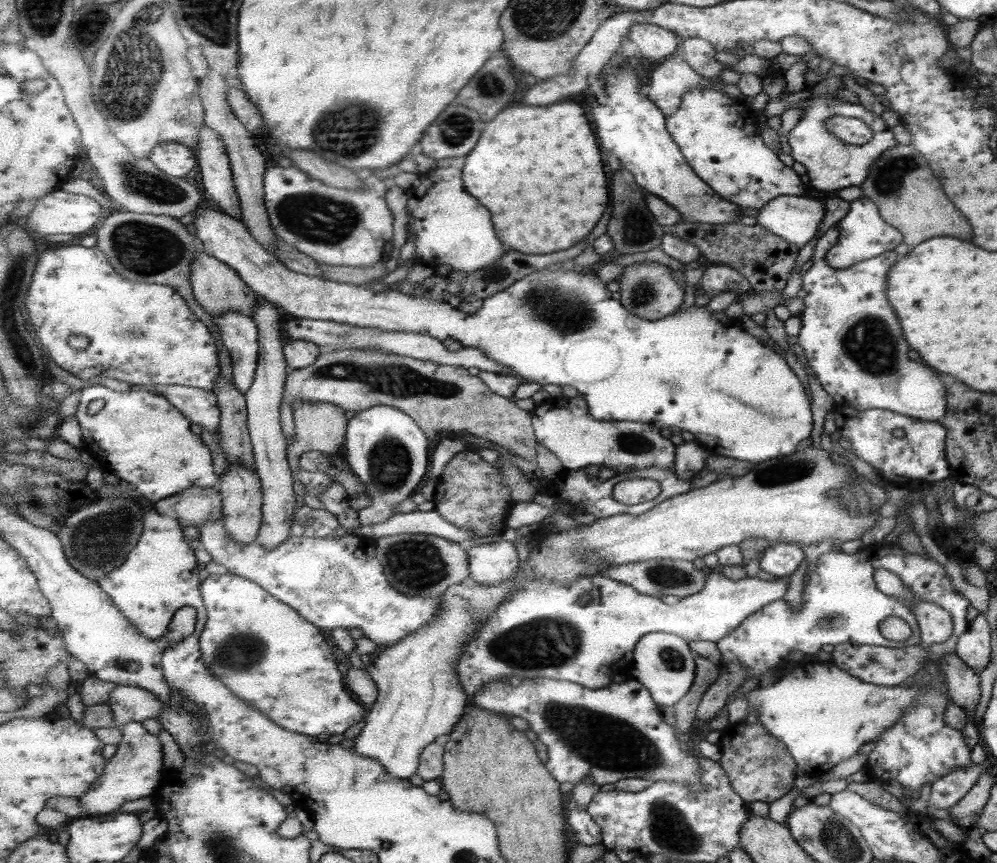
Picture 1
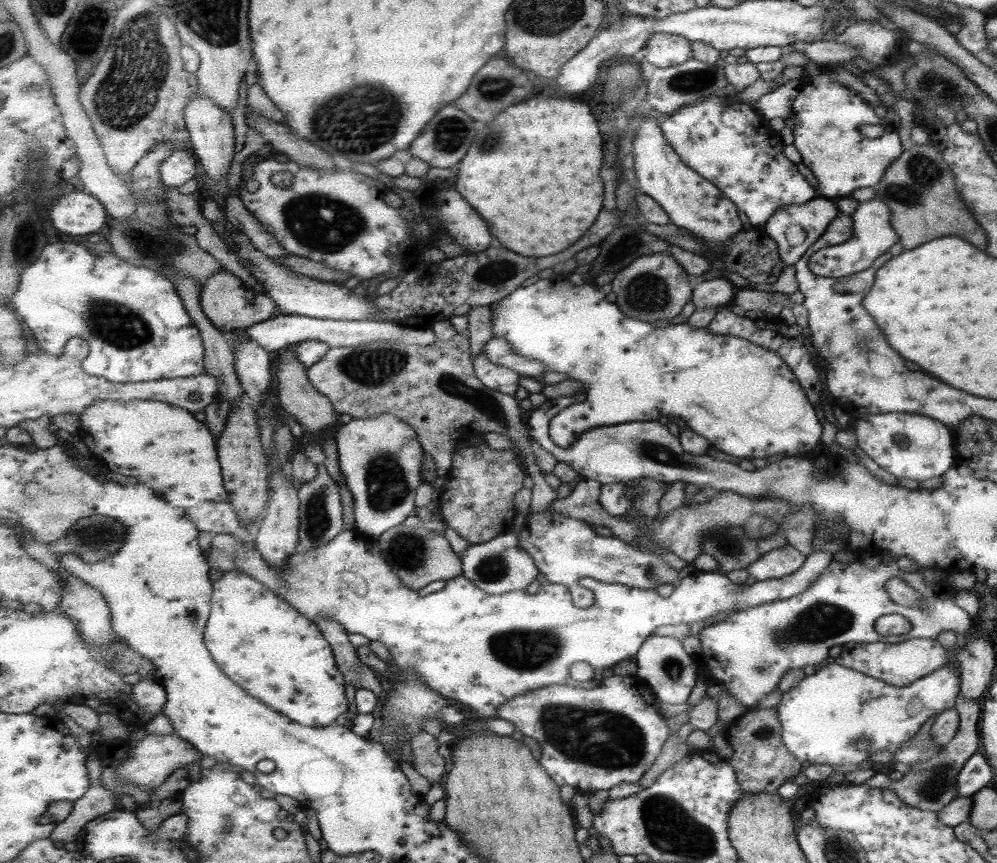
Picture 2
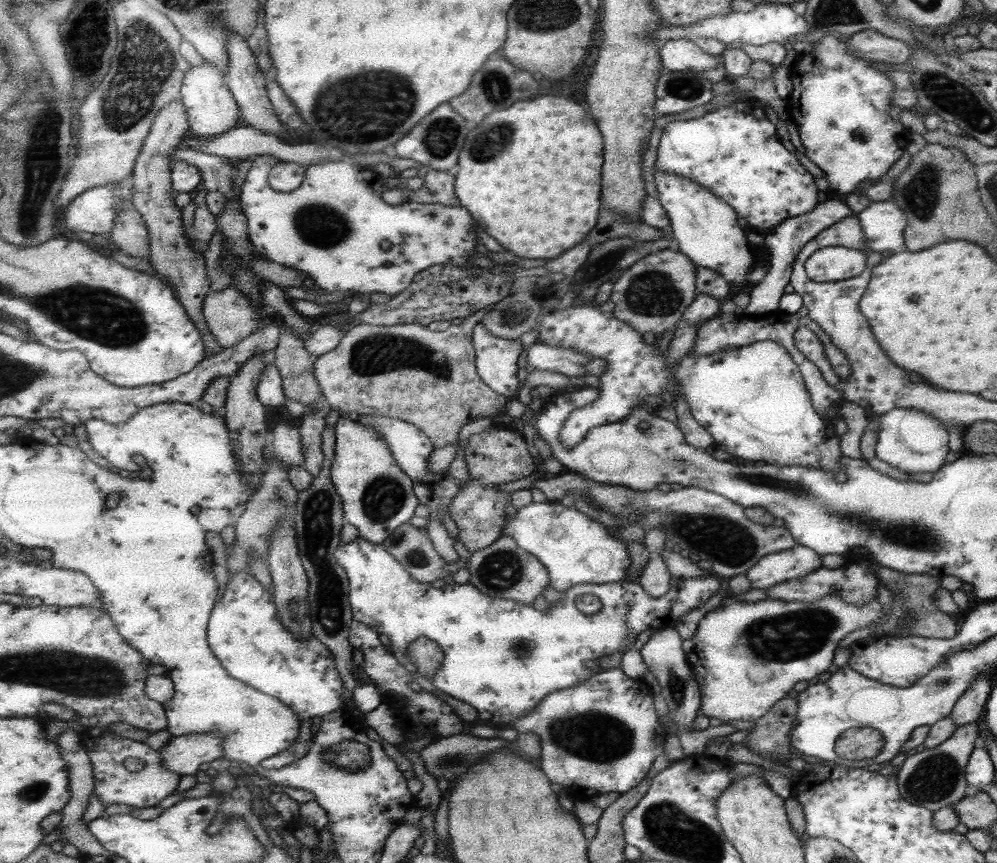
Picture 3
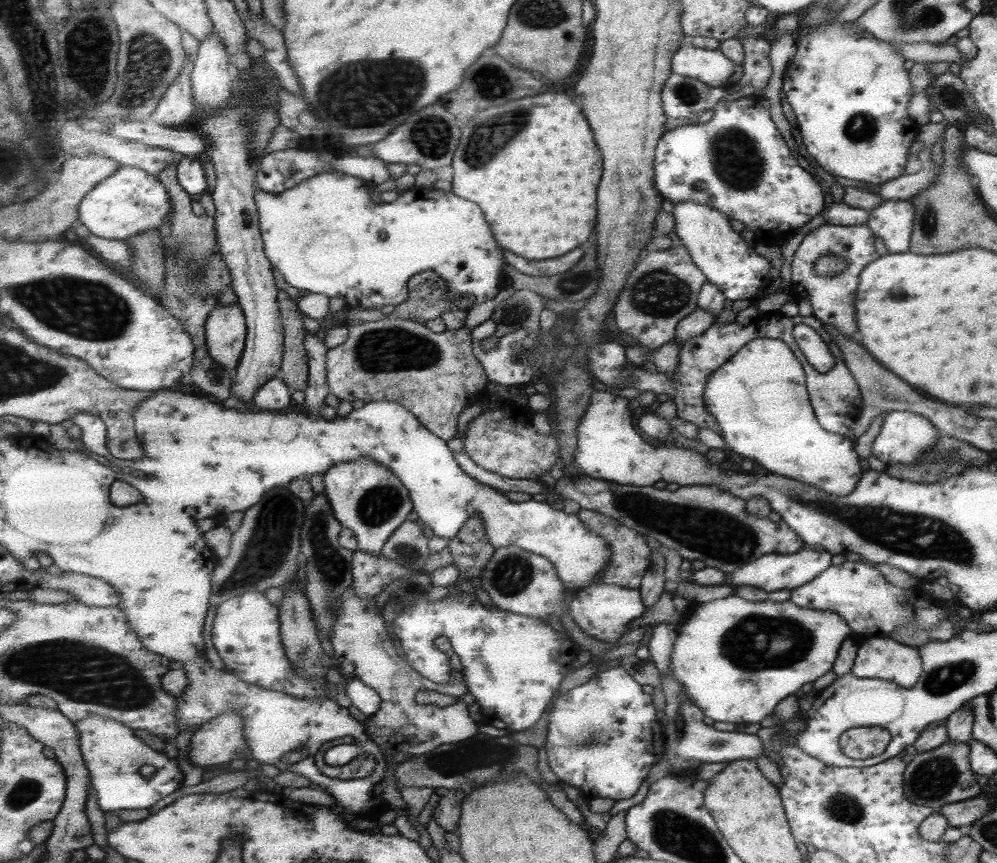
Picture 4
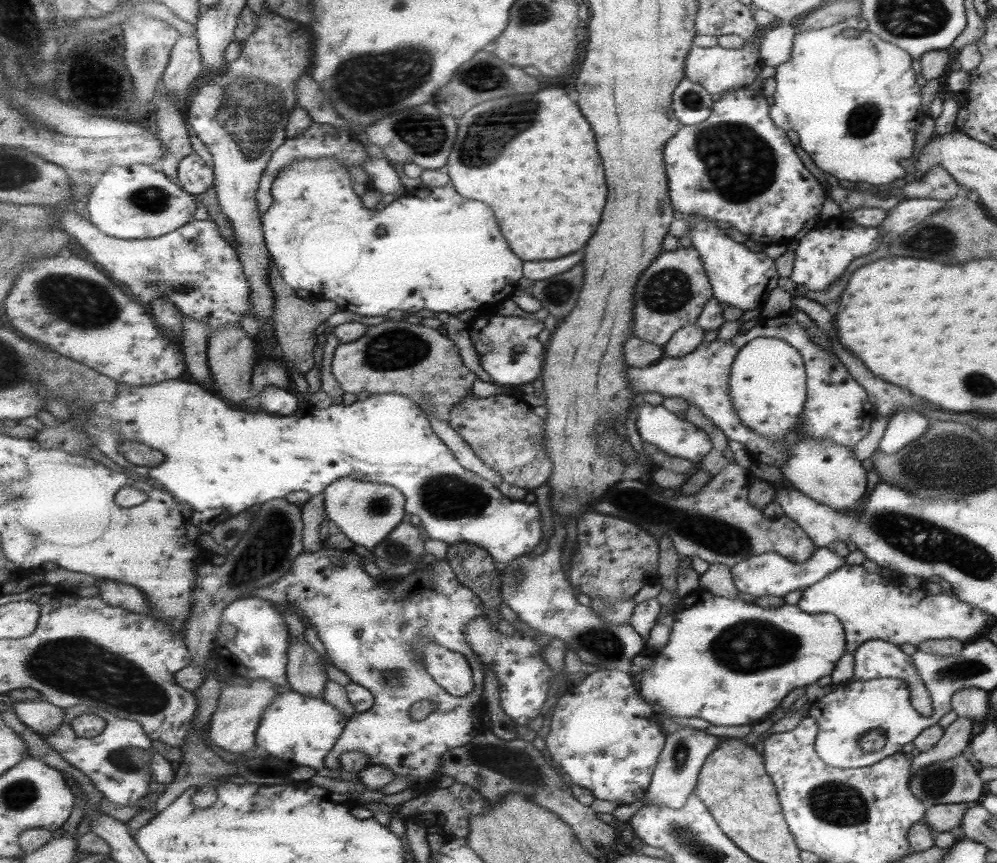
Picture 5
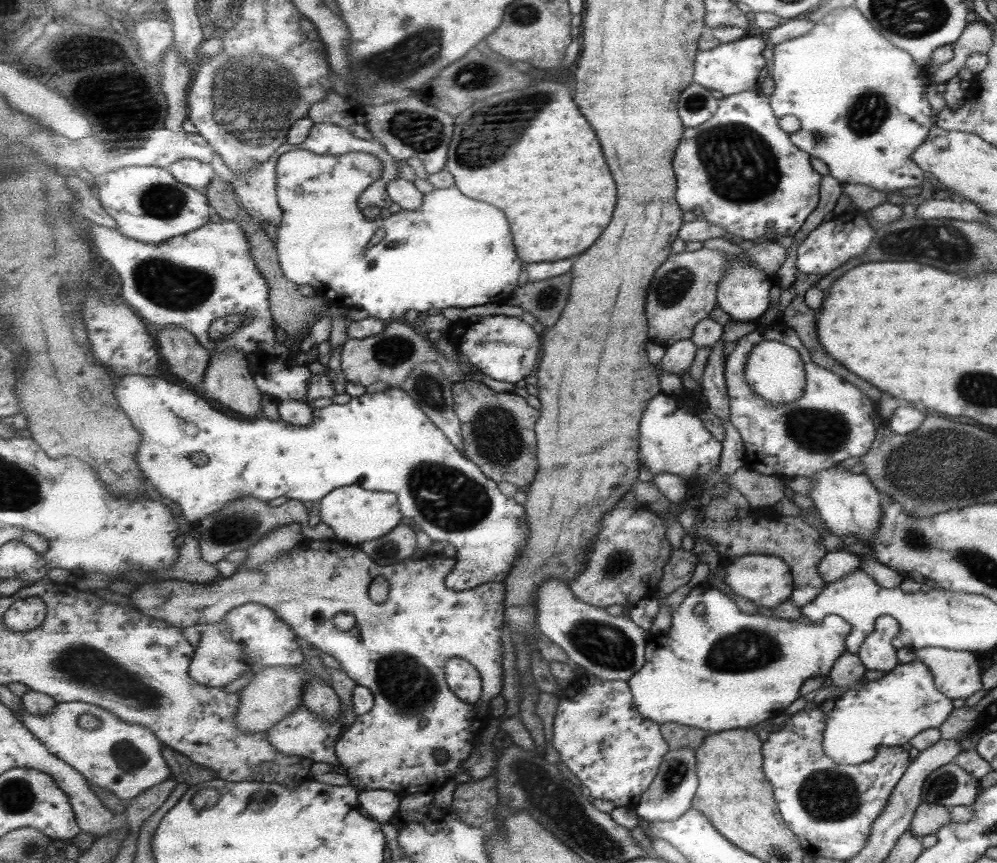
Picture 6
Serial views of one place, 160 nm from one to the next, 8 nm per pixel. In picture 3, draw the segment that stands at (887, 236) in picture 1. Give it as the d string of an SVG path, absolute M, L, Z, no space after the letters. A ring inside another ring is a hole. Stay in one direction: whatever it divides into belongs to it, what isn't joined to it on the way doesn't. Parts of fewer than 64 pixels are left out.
M893 201L870 202L855 215L864 236L864 245L869 250L883 252L903 246L901 232L905 226L905 215ZM843 246L815 249L805 262L806 275L815 282L833 282L857 276L864 267L862 250Z

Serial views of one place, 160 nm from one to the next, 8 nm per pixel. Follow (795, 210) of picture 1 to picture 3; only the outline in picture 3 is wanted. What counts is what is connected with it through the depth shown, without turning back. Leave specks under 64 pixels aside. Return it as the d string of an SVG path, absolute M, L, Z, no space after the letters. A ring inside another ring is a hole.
M827 198L819 201L819 204L813 211L804 212L802 215L790 216L781 223L776 224L772 231L765 236L765 247L769 251L768 271L764 278L756 285L750 287L750 302L741 313L746 316L766 316L777 312L778 302L784 293L783 288L787 287L791 274L791 265L795 260L796 254L802 249L802 246L810 241L813 236L821 232L827 226L839 222L842 218L852 214L852 210L845 206L843 200L833 200Z

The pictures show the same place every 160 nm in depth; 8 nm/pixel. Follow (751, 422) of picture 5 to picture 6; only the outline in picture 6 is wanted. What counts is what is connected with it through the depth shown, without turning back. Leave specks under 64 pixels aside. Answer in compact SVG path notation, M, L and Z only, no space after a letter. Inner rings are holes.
M776 340L763 341L761 344L756 344L753 352L749 354L749 361L745 367L745 380L749 388L753 388L757 396L761 396L769 404L777 407L791 403L803 394L803 363L799 354L790 345L781 344ZM836 464L809 476L812 480L811 490L808 495L811 498L817 513L824 526L830 529L831 534L845 538L853 536L855 542L870 544L874 539L876 528L880 523L880 502L882 496L877 496L877 490L873 488L869 479L863 473L851 473L845 468L835 467Z

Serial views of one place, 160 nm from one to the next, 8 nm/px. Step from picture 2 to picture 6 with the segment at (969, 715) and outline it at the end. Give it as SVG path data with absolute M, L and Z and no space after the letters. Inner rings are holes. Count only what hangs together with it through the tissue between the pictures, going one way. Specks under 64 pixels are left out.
M953 762L930 772L922 783L922 802L945 807L972 805L981 790L978 779Z

